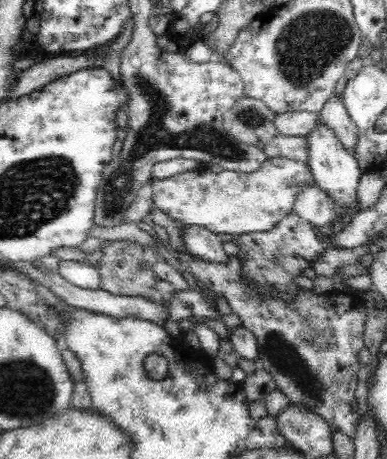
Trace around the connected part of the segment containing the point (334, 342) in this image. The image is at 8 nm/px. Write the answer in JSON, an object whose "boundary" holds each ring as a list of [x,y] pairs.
{"boundary":[[[164,243],[171,253],[179,260],[179,264],[189,274],[203,284],[212,294],[227,300],[232,313],[239,315],[242,326],[250,330],[259,343],[260,366],[271,372],[277,389],[283,393],[291,403],[301,403],[305,408],[322,416],[331,428],[339,429],[343,434],[353,436],[356,433],[359,414],[357,413],[358,402],[355,400],[355,391],[358,385],[357,372],[361,368],[359,364],[359,351],[364,348],[364,336],[366,325],[366,307],[362,298],[357,294],[348,292],[332,292],[317,294],[314,291],[302,290],[299,292],[295,303],[285,305],[268,301],[257,301],[257,296],[252,296],[249,289],[241,281],[239,273],[239,260],[235,255],[227,255],[225,262],[206,262],[187,252],[174,252],[167,243]]]}

